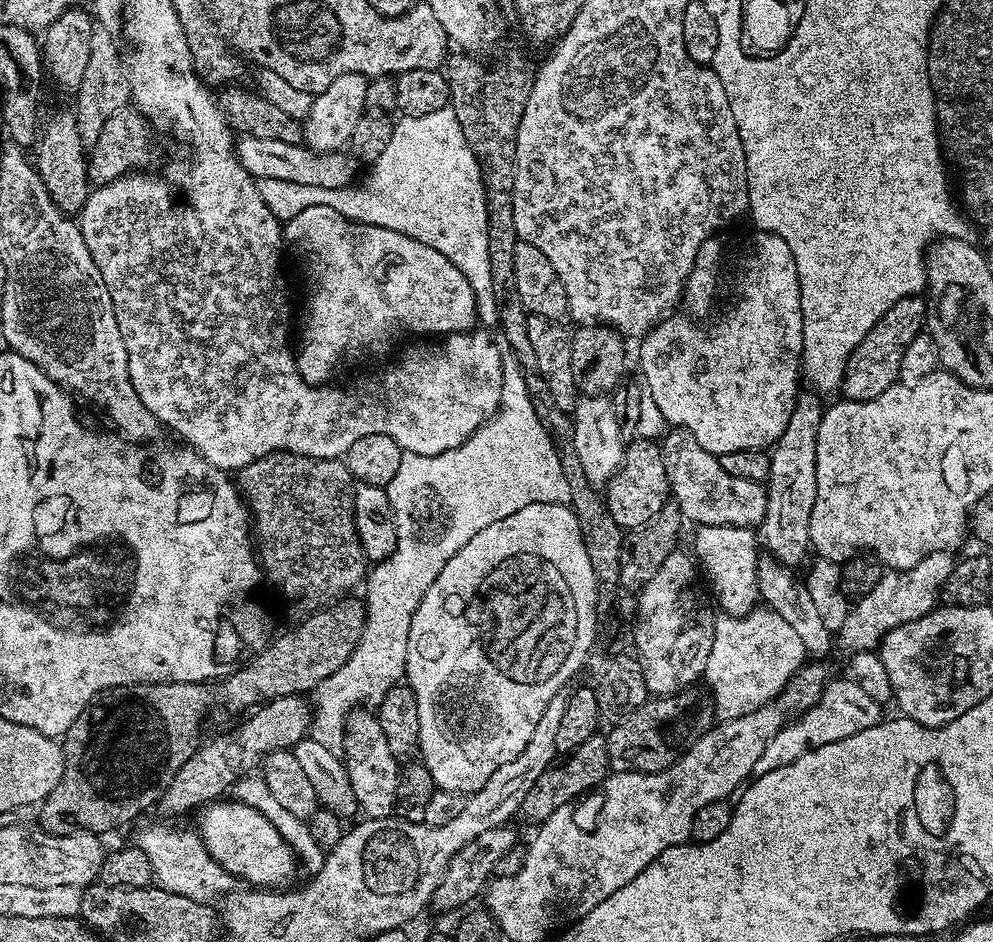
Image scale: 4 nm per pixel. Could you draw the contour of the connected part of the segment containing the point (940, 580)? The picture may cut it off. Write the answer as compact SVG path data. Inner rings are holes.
M951 551L931 552L922 558L922 562L918 562L918 566L885 571L878 586L874 586L866 598L851 605L846 622L838 633L839 647L841 644L849 648L848 652L852 654L879 649L881 640L890 630L933 612L940 600L940 591L944 589L946 578L950 578L955 565L956 560Z

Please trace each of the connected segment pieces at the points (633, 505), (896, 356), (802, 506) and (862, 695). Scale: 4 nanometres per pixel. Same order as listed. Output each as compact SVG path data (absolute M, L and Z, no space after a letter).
M633 439L625 447L622 466L606 486L606 499L610 514L614 522L618 522L618 526L625 530L647 528L670 499L664 449L657 441L655 444L652 440L640 439Z
M917 294L894 302L894 306L890 306L890 310L886 310L886 314L878 318L878 322L866 334L864 341L848 356L842 385L843 399L878 398L878 394L886 394L886 390L890 390L890 386L900 380L902 354L906 354L910 342L914 342L914 338L925 331L929 311L925 297Z
M807 391L797 395L786 430L771 449L772 465L766 481L768 502L764 523L760 528L763 543L765 540L770 550L769 555L791 568L798 567L811 547L809 530L810 514L814 510L816 497L816 443L826 411L825 405L820 405L821 397L815 391Z
M829 679L824 693L820 695L820 701L807 712L799 713L795 719L785 724L782 730L778 730L774 738L770 738L766 750L762 750L762 758L754 762L752 776L758 777L770 770L778 770L778 766L790 766L795 760L802 758L804 752L812 748L826 746L830 742L842 742L842 738L850 738L850 734L870 730L870 726L880 723L882 719L880 710L882 710L882 704L870 698L854 679Z

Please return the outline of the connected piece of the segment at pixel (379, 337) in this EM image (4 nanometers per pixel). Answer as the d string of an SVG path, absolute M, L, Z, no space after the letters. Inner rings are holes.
M310 206L302 210L302 214L294 214L283 225L284 239L294 251L300 255L304 263L304 272L308 275L308 313L304 316L304 329L298 332L298 351L296 352L296 369L299 370L301 378L307 384L313 386L324 386L340 372L340 367L347 360L360 360L363 356L384 356L392 348L392 343L399 338L403 332L409 332L412 336L426 336L422 338L443 338L449 334L464 334L477 323L476 304L474 290L470 282L463 276L462 271L454 266L453 262L446 258L446 254L416 241L412 237L401 236L392 229L384 229L378 225L362 224L358 221L347 220L342 214L334 210L334 206Z

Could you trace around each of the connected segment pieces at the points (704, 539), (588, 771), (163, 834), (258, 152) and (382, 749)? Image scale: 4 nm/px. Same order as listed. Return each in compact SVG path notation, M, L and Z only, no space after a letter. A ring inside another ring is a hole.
M706 524L695 529L696 548L694 556L702 569L703 575L712 583L715 603L720 603L719 611L729 616L747 616L757 607L761 599L758 584L758 564L762 559L762 552L756 549L758 536L753 529L714 526Z
M597 734L586 738L582 746L561 755L550 766L546 766L546 770L542 770L538 782L530 786L526 798L520 804L519 819L529 820L532 826L539 826L550 818L550 814L554 814L554 810L576 802L583 792L588 792L591 788L599 789L609 775L607 735Z
M152 828L144 832L138 846L150 858L155 883L179 896L191 900L212 902L215 896L224 898L234 884L234 878L206 850L199 831L188 828ZM228 892L228 893L227 893Z
M240 136L234 144L235 153L245 172L257 181L266 178L282 178L284 182L298 182L302 186L326 186L330 189L347 188L355 180L360 162L353 153L341 150L338 152L313 152L303 143L274 142L274 138L254 138Z
M356 710L349 715L344 725L343 759L346 761L350 782L353 784L354 794L357 795L359 811L370 820L386 820L393 815L396 806L396 787L400 781L401 769L398 767L394 754L390 754L390 745L386 742L386 734L382 734L380 724L375 715L368 710Z

